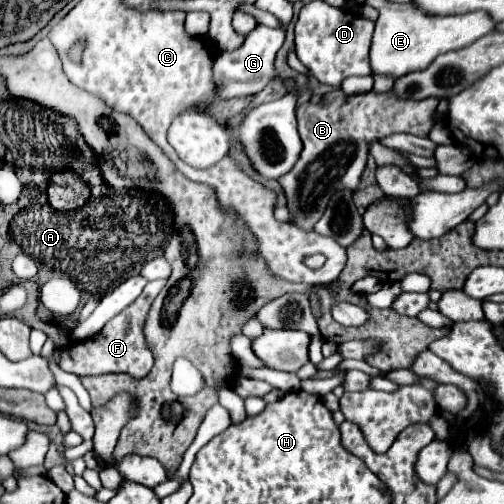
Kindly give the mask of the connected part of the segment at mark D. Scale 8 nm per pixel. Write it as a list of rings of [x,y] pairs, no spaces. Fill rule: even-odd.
[[[324,1],[304,5],[296,21],[296,55],[300,63],[326,85],[340,85],[350,75],[370,75],[368,49],[374,33],[374,23],[356,13],[340,11]]]

